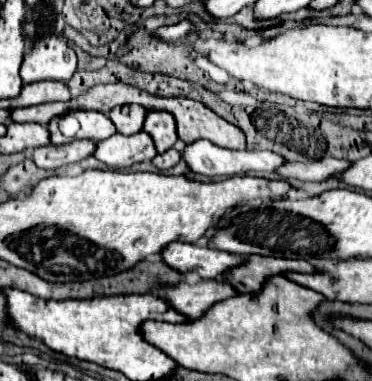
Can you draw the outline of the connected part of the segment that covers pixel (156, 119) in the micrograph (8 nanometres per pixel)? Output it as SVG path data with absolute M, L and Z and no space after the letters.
M154 110L148 112L142 130L146 134L150 134L150 138L154 140L154 146L160 154L170 150L178 140L174 116L168 114L168 112L154 112Z

